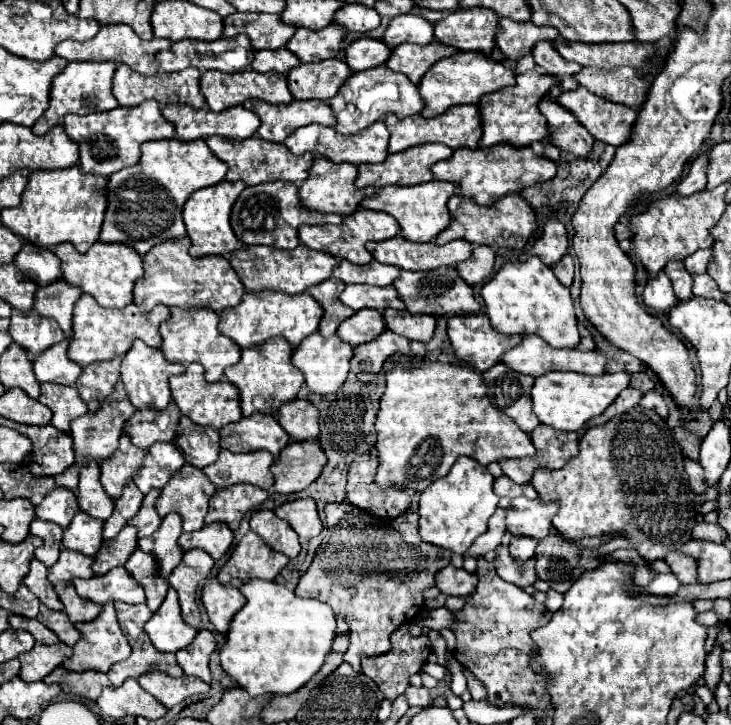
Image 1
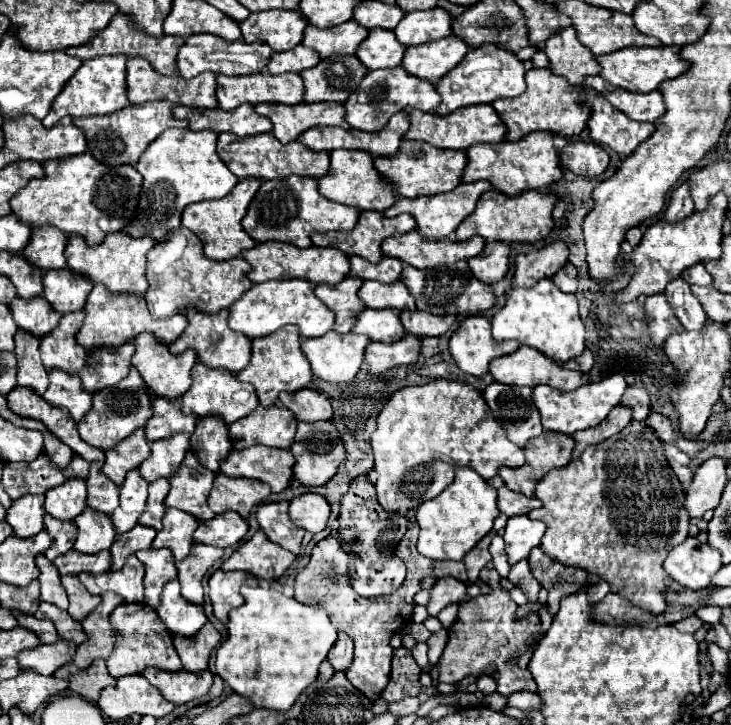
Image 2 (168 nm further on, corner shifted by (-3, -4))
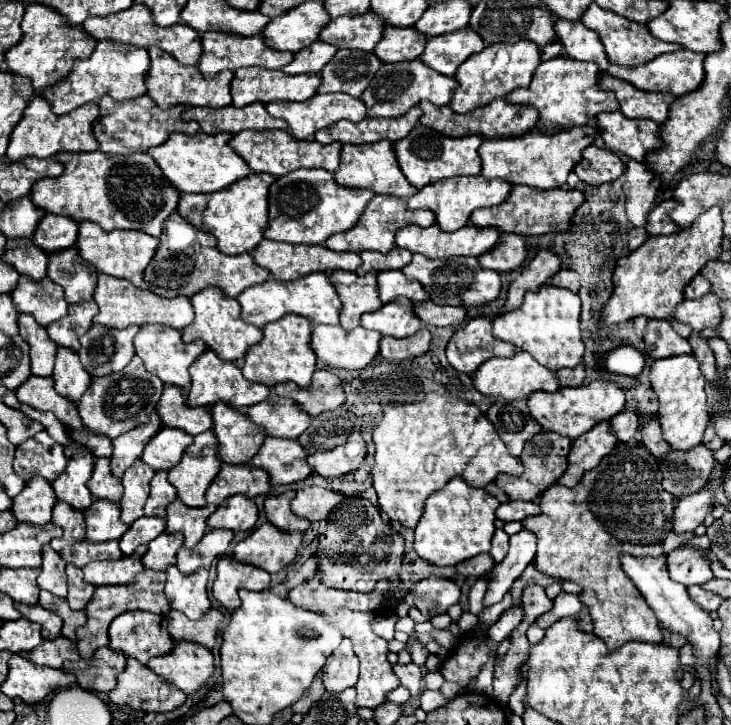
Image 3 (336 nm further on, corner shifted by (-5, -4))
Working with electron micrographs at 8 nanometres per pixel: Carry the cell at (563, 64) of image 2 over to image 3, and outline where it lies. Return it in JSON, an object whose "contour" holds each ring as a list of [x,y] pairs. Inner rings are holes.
{"contour":[[[558,18],[554,28],[558,40],[566,48],[566,56],[572,56],[574,60],[598,62],[598,66],[606,72],[610,62],[606,58],[600,36],[594,30],[586,28],[580,20],[566,20],[566,18]]]}

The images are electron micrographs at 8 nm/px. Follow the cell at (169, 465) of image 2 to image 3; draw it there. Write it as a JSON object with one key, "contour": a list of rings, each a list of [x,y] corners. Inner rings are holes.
{"contour":[[[164,426],[152,440],[146,444],[142,460],[152,470],[170,470],[180,462],[180,456],[192,444],[192,436],[180,428],[168,428]]]}

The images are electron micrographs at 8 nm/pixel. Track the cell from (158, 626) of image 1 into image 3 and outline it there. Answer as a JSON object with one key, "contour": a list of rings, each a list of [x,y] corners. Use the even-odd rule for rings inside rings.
{"contour":[[[168,566],[166,574],[166,596],[170,600],[172,610],[184,612],[190,620],[198,620],[200,616],[204,616],[210,608],[210,598],[206,590],[208,570],[202,568],[186,576],[180,574],[176,566]]]}

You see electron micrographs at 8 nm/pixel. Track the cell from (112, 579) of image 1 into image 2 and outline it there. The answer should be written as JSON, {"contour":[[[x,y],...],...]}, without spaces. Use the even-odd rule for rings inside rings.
{"contour":[[[130,556],[130,560],[126,560],[124,568],[118,572],[104,572],[104,576],[90,576],[84,572],[78,578],[94,596],[100,596],[104,592],[116,592],[124,598],[124,602],[144,600],[144,568],[142,562],[136,560],[136,556]]]}

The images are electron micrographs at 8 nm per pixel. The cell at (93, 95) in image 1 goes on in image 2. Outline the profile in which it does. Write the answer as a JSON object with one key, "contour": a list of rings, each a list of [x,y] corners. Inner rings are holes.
{"contour":[[[102,56],[94,60],[84,60],[76,74],[66,82],[62,92],[52,104],[52,112],[42,120],[46,128],[52,128],[64,116],[108,116],[116,110],[126,108],[126,56]]]}

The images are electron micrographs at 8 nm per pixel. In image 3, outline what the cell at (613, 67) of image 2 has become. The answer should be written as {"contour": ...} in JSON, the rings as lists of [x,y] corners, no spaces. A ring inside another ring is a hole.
{"contour":[[[678,50],[678,52],[658,56],[656,60],[642,64],[642,68],[620,68],[618,64],[610,64],[608,74],[614,78],[620,78],[620,80],[628,80],[632,86],[646,90],[646,92],[668,92],[674,96],[684,96],[684,94],[700,88],[700,84],[704,80],[704,58],[706,58],[706,54],[700,54],[700,52]]]}

